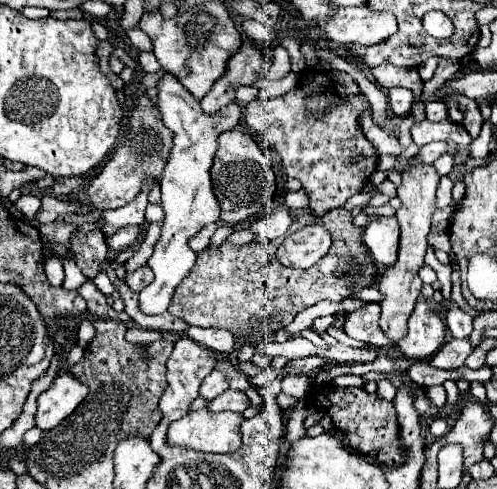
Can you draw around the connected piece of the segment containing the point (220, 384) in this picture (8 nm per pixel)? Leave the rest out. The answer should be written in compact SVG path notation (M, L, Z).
M212 371L204 381L202 381L202 387L200 387L200 397L204 397L204 399L214 399L214 397L218 397L220 393L224 393L228 389L228 383L226 383L226 379L224 379L224 375L220 373L220 371Z

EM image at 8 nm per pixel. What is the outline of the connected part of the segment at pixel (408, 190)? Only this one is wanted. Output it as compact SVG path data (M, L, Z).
M414 157L414 163L402 173L402 183L398 187L398 197L402 201L402 207L396 211L396 219L400 225L400 249L398 249L398 261L388 267L380 277L378 291L384 295L380 301L382 317L380 327L384 333L392 339L392 345L406 333L406 321L420 297L422 281L418 277L418 269L424 265L424 253L428 245L428 233L430 233L430 219L436 209L436 187L438 187L440 175L436 169L428 163L422 163L418 157Z

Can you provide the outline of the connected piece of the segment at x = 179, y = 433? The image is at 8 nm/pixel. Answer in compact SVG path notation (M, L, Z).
M190 411L186 417L170 423L168 443L202 453L234 453L240 447L242 419L242 413L230 411Z

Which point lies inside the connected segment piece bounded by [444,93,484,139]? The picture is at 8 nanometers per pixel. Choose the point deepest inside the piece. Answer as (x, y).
(462, 110)

